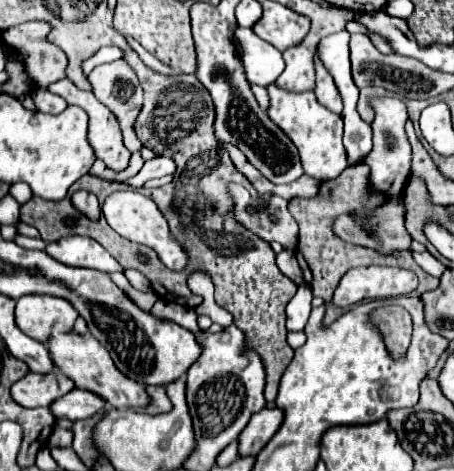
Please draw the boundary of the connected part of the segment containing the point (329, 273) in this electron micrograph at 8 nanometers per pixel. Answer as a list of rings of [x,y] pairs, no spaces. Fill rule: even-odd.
[[[351,165],[343,173],[345,173],[345,187],[339,181],[329,181],[329,187],[323,187],[317,197],[313,197],[313,199],[295,199],[295,211],[289,211],[293,215],[293,219],[297,221],[297,225],[299,225],[297,259],[299,259],[301,265],[311,265],[311,291],[313,291],[315,297],[321,297],[325,301],[324,325],[331,324],[343,314],[343,310],[332,304],[333,291],[335,291],[339,279],[351,267],[361,267],[361,265],[391,265],[391,267],[409,269],[409,271],[413,271],[418,277],[418,287],[412,293],[415,297],[421,297],[425,291],[435,289],[435,279],[429,273],[425,273],[415,263],[411,251],[383,255],[383,253],[377,253],[375,249],[351,245],[351,243],[343,241],[341,237],[335,237],[335,233],[331,229],[335,217],[339,217],[343,213],[367,211],[371,207],[380,206],[384,201],[383,196],[372,192],[373,187],[369,183],[369,169],[367,169],[367,165]]]

